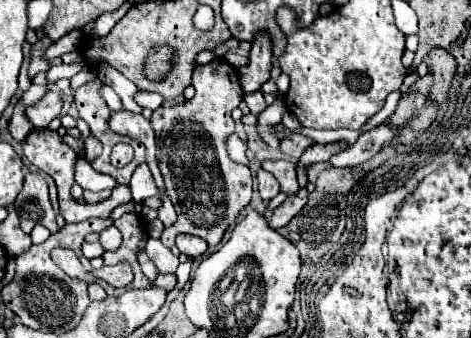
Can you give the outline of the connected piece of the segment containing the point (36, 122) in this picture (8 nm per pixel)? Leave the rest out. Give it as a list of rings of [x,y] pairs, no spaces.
[[[51,88],[39,102],[25,110],[25,116],[33,124],[33,128],[45,128],[53,118],[59,116],[61,106],[61,92],[57,88]]]

